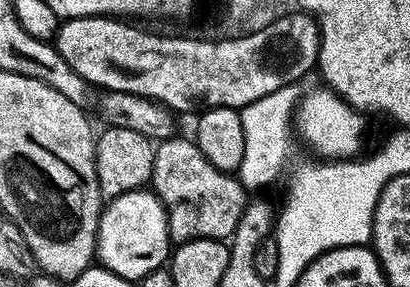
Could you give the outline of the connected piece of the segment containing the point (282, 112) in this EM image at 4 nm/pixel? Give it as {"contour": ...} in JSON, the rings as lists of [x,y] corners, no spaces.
{"contour":[[[288,84],[275,94],[267,94],[267,98],[259,98],[259,102],[251,102],[246,108],[240,109],[243,122],[243,162],[236,170],[236,177],[246,189],[261,188],[269,180],[269,168],[277,168],[285,156],[287,144],[287,126],[291,124],[295,107],[299,102],[297,84]]]}

